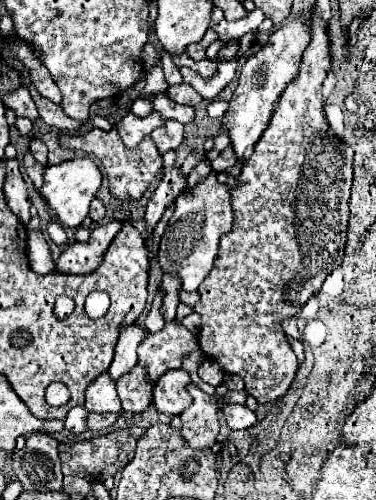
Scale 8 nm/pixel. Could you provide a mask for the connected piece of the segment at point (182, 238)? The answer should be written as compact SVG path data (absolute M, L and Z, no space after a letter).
M211 172L193 190L179 194L175 202L175 214L167 224L159 246L161 270L177 274L181 278L183 292L197 290L201 280L213 268L213 258L217 256L221 234L229 232L231 226L233 226L233 208L229 188L217 182L217 172Z

